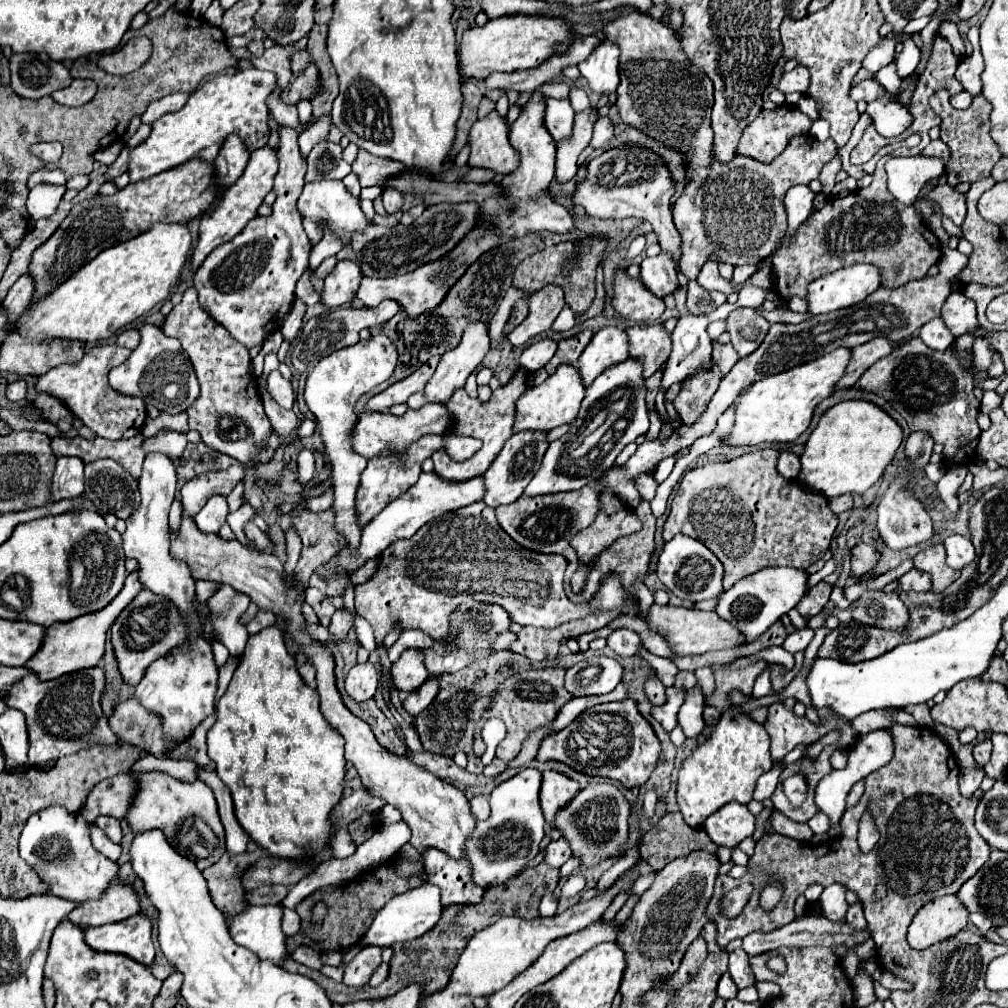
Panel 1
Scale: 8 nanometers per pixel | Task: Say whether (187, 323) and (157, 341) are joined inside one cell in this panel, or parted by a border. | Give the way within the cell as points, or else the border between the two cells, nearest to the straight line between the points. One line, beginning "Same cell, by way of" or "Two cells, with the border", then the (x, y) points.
Two cells, with the border (161, 327), (168, 337), (178, 339), (181, 343), (183, 352), (188, 354), (199, 381), (200, 392), (198, 398), (185, 412)

